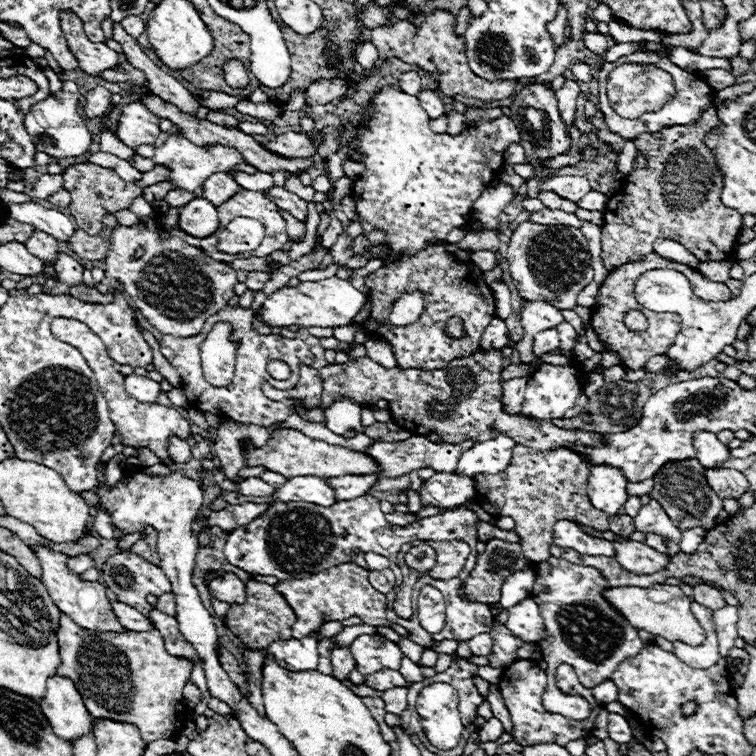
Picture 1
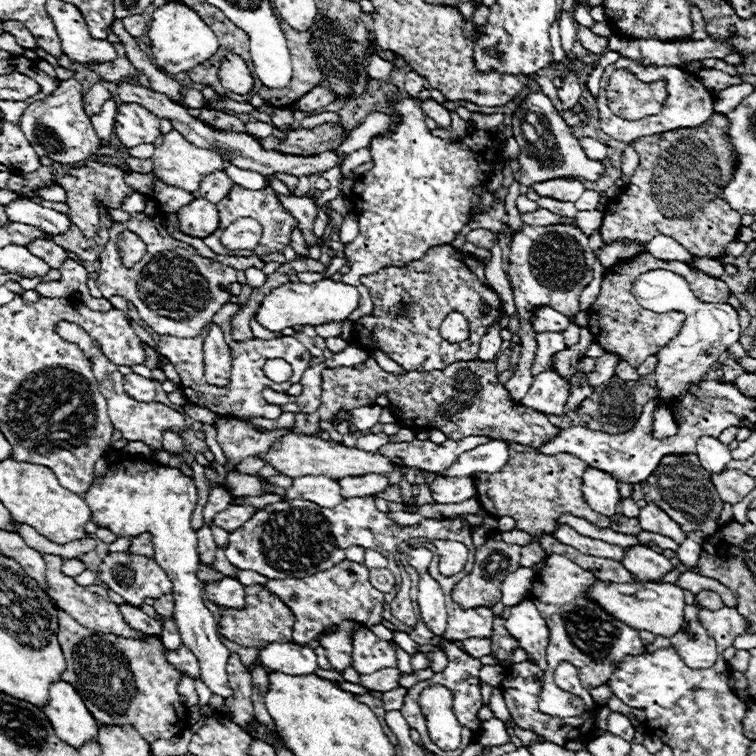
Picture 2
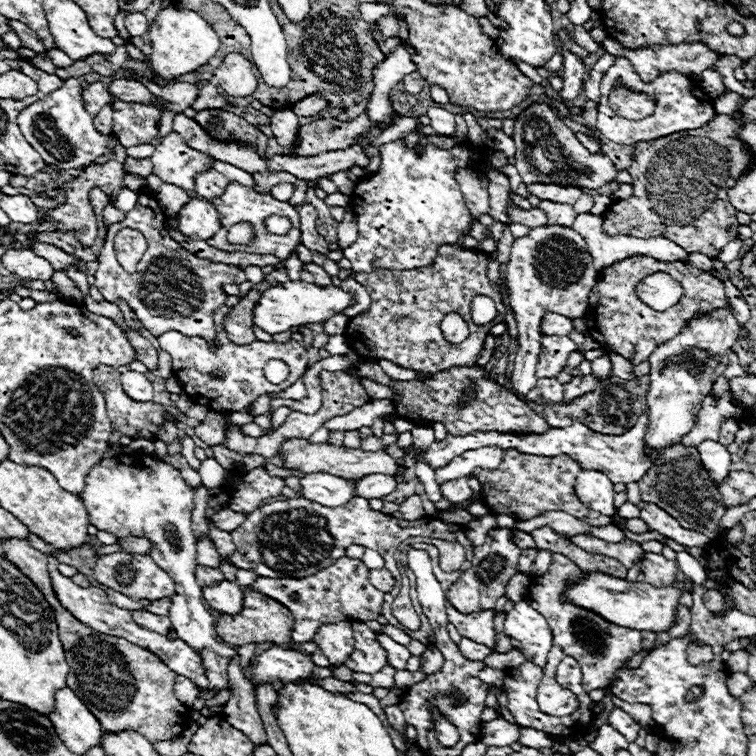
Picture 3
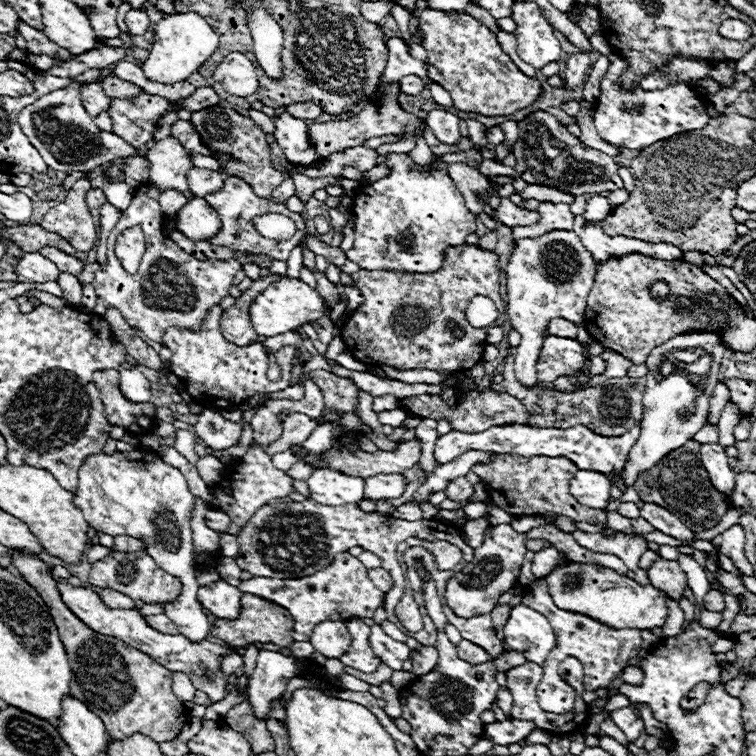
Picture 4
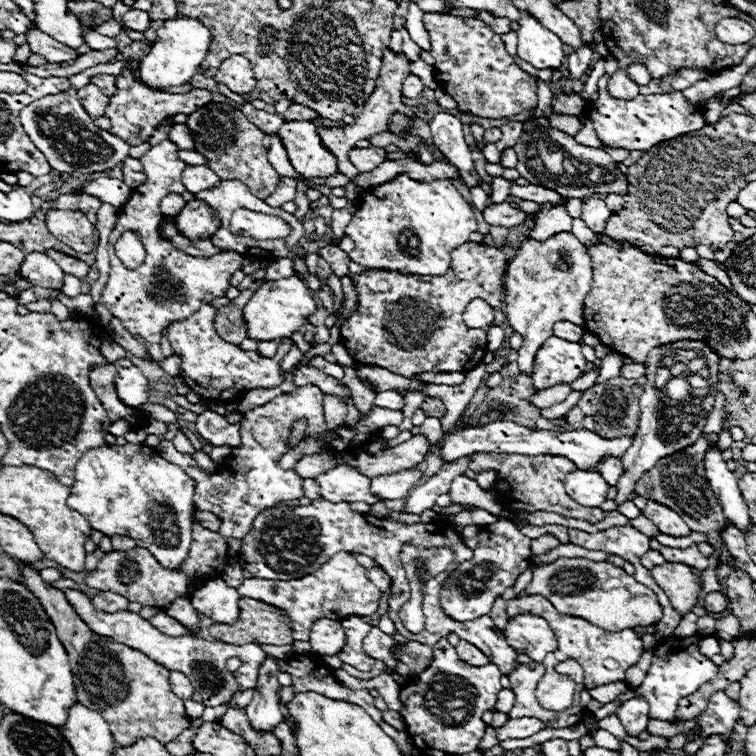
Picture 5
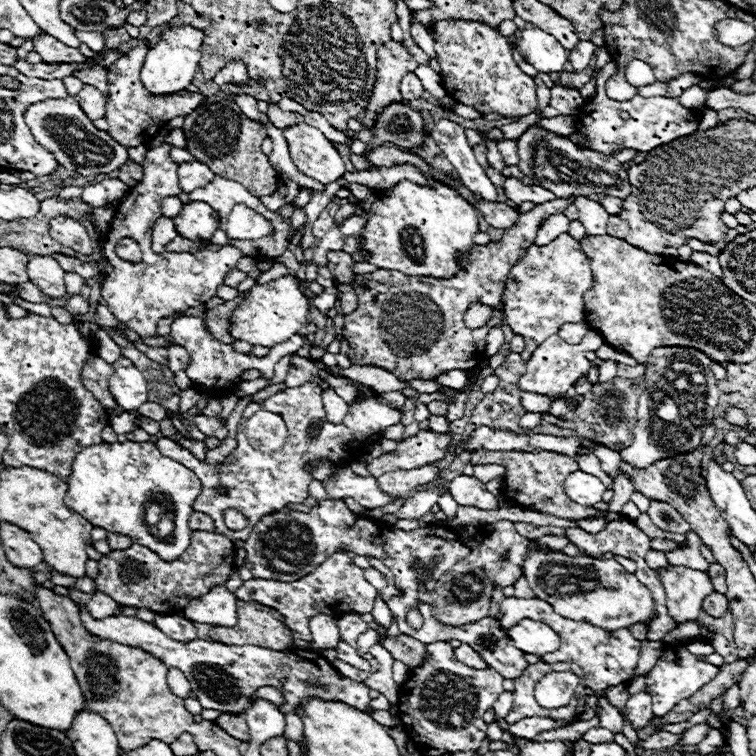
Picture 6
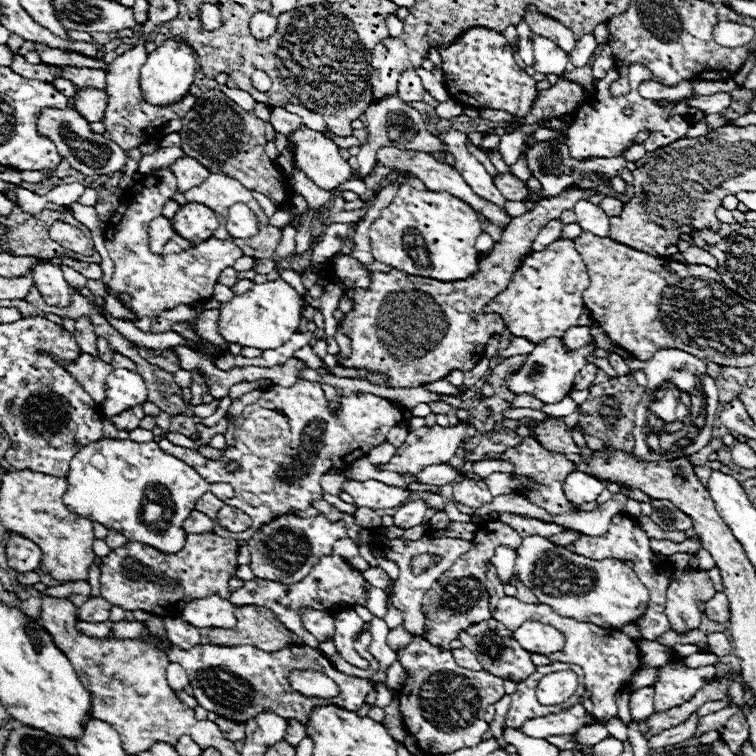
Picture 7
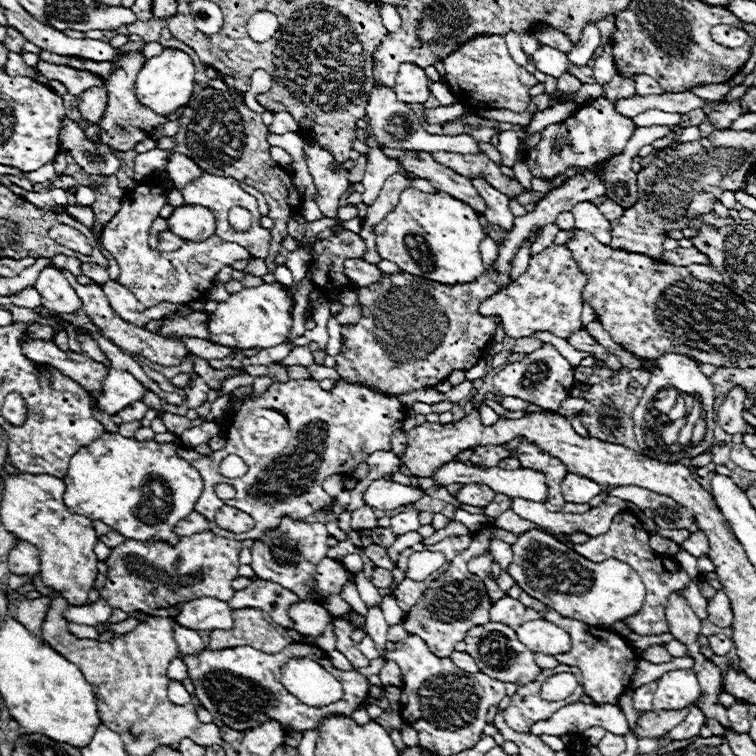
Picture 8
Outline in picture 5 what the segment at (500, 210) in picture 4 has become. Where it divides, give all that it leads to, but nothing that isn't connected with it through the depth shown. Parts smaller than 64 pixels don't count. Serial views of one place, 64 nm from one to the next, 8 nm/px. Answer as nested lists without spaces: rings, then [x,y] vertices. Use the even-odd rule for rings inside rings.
[[[500,202],[500,204],[490,204],[484,208],[484,220],[492,226],[502,226],[502,228],[514,228],[518,224],[522,224],[526,218],[524,212],[516,210],[514,206],[510,206],[508,202]]]

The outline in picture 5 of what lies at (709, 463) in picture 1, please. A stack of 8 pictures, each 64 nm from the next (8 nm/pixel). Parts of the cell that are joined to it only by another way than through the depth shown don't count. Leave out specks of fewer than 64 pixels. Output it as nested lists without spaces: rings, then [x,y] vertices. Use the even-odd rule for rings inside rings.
[[[710,448],[704,458],[704,468],[706,468],[706,480],[718,498],[724,516],[734,524],[740,532],[750,532],[752,528],[752,518],[748,514],[748,506],[742,498],[742,492],[738,488],[738,478],[734,472],[726,468],[726,462],[722,460],[722,452],[718,448]]]

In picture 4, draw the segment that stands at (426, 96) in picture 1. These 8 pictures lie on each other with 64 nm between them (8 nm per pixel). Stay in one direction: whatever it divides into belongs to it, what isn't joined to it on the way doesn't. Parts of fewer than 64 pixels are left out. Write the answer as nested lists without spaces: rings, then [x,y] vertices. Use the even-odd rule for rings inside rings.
[[[432,110],[426,118],[426,126],[432,130],[432,134],[440,142],[444,142],[448,146],[456,144],[462,138],[460,126],[458,126],[458,116],[450,114],[446,110]]]

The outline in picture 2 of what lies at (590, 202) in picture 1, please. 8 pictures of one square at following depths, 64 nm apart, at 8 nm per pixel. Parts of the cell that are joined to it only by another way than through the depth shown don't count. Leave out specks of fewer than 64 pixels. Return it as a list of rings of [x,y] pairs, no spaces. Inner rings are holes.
[[[586,190],[586,192],[580,196],[580,200],[576,202],[576,208],[578,208],[578,210],[594,210],[596,204],[598,204],[598,198],[600,198],[598,192]]]

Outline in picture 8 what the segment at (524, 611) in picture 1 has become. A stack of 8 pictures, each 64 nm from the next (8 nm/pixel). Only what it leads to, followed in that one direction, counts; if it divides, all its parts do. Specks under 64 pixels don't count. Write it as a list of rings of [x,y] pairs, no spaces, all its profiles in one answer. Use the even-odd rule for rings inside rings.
[[[530,620],[524,622],[518,630],[518,640],[528,646],[532,652],[542,652],[542,654],[564,654],[572,648],[570,634],[564,632],[560,626],[548,622],[548,620]]]

